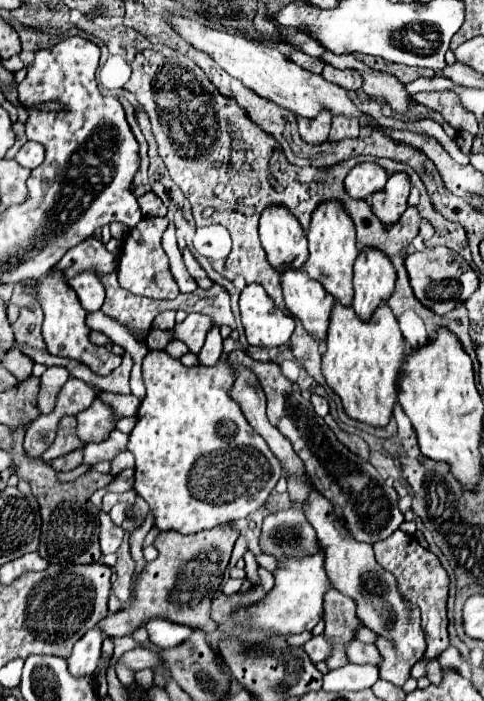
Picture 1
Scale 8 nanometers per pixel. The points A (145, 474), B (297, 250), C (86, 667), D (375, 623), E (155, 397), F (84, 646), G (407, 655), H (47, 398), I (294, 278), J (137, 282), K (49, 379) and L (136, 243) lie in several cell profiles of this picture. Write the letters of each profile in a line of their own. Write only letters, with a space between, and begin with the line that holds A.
A E
B
C F
D G
H K
I
J L

